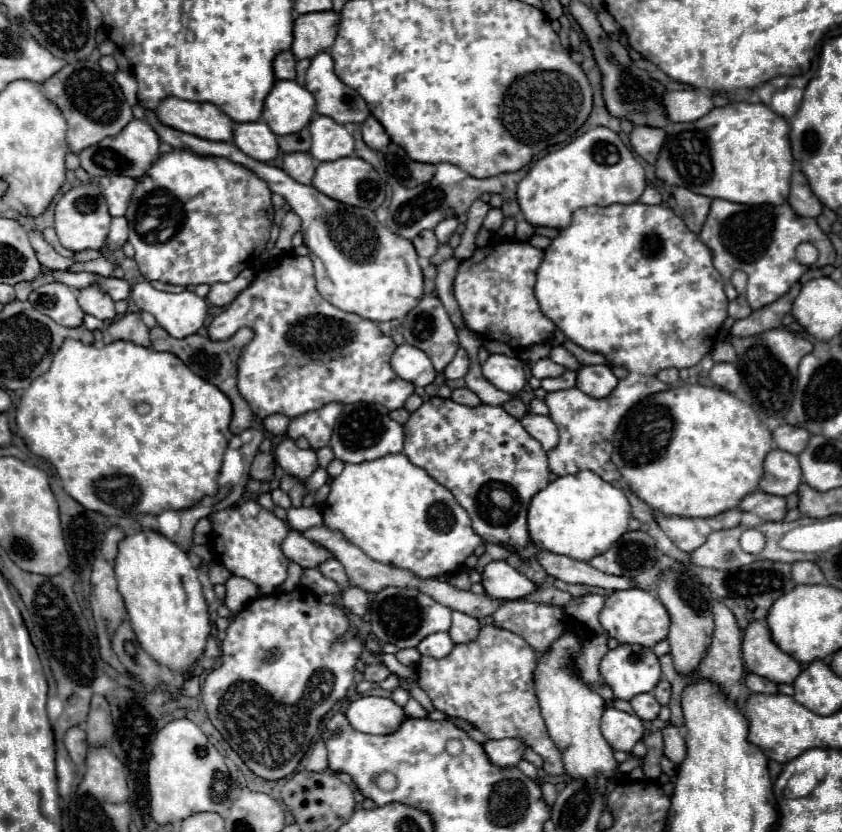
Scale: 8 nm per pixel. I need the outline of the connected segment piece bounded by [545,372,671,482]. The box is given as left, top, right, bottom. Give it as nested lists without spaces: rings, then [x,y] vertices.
[[[631,372],[627,378],[619,380],[617,388],[607,396],[607,398],[591,398],[583,394],[579,388],[569,388],[569,390],[557,390],[549,392],[545,398],[545,404],[551,410],[551,420],[559,428],[559,444],[547,452],[549,456],[549,468],[557,476],[567,476],[567,474],[577,474],[581,470],[591,470],[599,474],[607,482],[615,482],[621,474],[611,462],[611,452],[613,452],[613,434],[621,422],[621,418],[627,414],[631,406],[641,402],[643,398],[669,390],[669,384],[663,384],[655,376],[643,376]]]

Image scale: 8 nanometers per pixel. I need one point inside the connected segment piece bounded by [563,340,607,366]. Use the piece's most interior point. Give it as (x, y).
(585, 357)

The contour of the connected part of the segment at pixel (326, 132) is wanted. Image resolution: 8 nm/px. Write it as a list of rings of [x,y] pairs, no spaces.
[[[317,114],[309,124],[313,136],[311,156],[319,162],[329,162],[355,154],[355,126],[353,123],[337,124],[333,118]]]

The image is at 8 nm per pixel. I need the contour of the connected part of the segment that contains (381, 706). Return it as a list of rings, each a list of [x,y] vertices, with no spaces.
[[[361,696],[353,700],[345,712],[351,726],[365,734],[391,734],[405,720],[403,708],[391,698]]]

